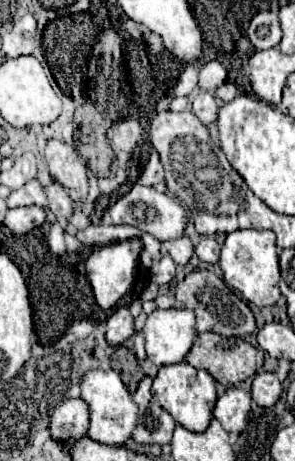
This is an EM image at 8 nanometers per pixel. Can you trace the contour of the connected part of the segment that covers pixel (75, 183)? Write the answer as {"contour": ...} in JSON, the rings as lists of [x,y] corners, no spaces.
{"contour":[[[50,139],[46,143],[44,155],[50,175],[70,193],[74,201],[84,201],[88,195],[88,177],[86,165],[80,161],[76,147],[58,139]]]}

